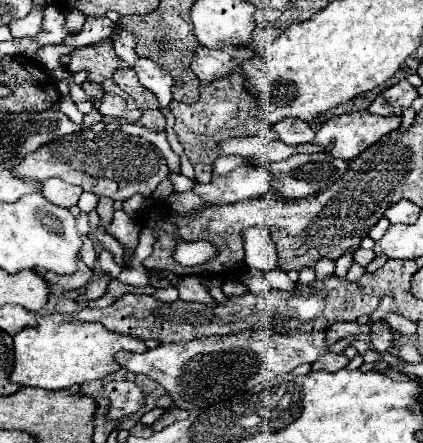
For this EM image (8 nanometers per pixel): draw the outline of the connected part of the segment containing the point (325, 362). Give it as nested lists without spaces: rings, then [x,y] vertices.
[[[326,353],[316,359],[316,363],[312,365],[312,371],[338,371],[338,369],[344,369],[348,363],[350,363],[350,359],[346,355]]]

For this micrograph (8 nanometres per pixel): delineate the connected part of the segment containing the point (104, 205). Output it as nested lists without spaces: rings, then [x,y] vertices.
[[[100,197],[100,203],[98,203],[98,215],[102,217],[102,225],[108,225],[112,221],[112,215],[114,215],[114,209],[112,209],[112,199],[108,197]]]

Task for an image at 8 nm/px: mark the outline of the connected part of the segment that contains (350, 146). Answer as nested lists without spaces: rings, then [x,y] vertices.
[[[368,111],[346,113],[328,119],[316,133],[316,145],[328,145],[330,139],[334,147],[330,151],[332,157],[352,161],[358,157],[368,145],[376,143],[382,135],[400,127],[400,117],[380,117]]]

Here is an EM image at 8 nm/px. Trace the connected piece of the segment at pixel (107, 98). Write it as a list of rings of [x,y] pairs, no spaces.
[[[106,93],[104,95],[104,105],[100,105],[98,109],[102,115],[110,115],[114,119],[124,119],[124,121],[138,121],[142,111],[126,111],[126,101],[122,97],[116,97],[116,95],[110,95]]]

